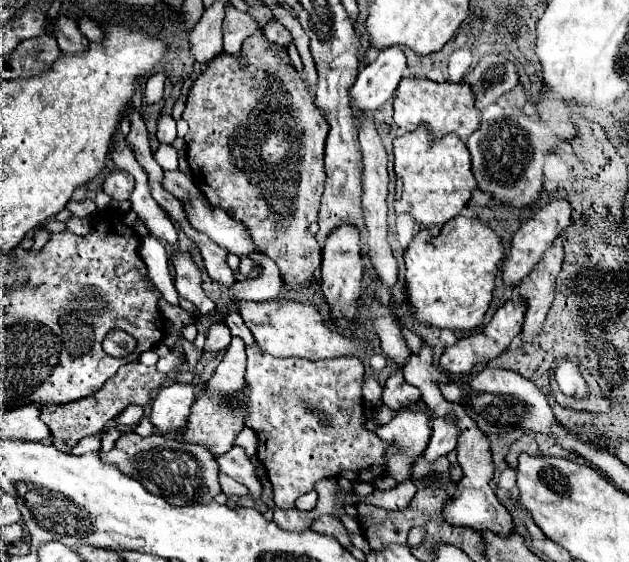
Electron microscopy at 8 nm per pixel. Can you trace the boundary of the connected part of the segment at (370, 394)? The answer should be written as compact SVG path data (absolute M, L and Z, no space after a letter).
M367 378L363 382L363 400L365 404L371 404L373 408L381 408L383 402L381 402L381 384L377 378Z

